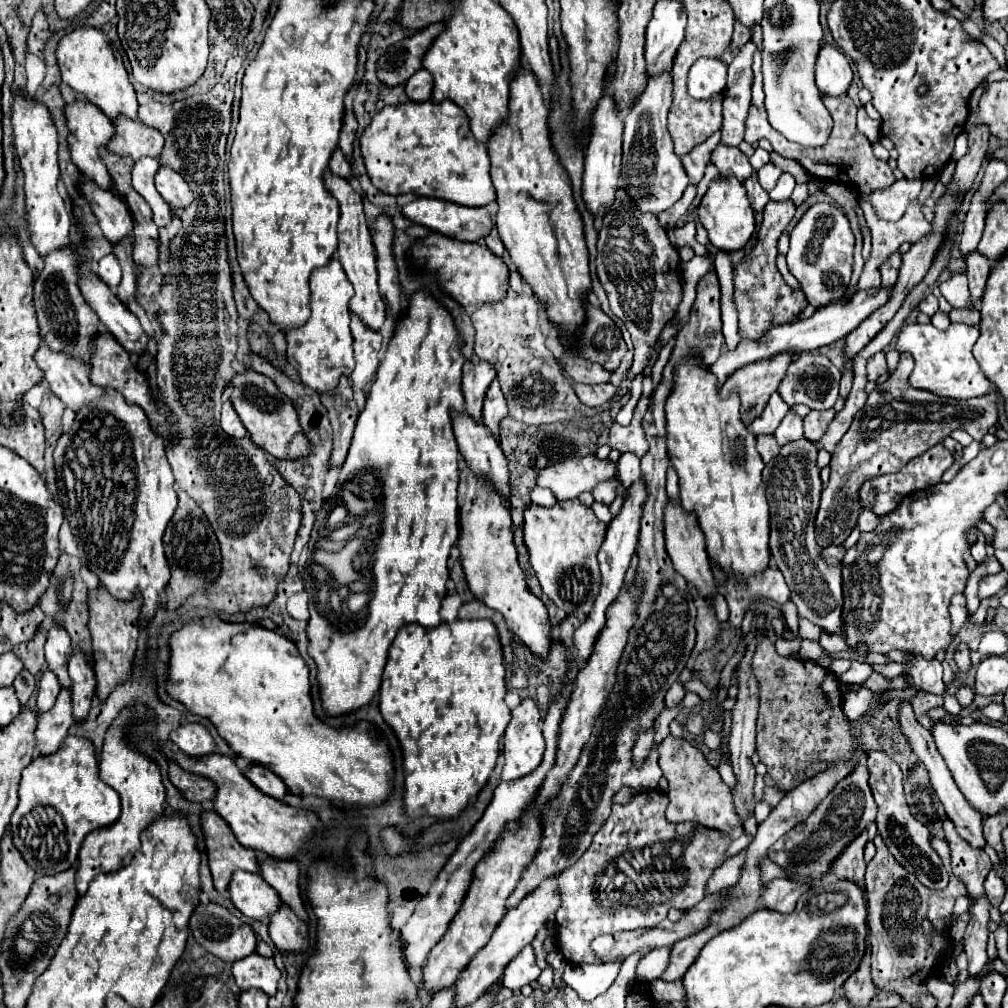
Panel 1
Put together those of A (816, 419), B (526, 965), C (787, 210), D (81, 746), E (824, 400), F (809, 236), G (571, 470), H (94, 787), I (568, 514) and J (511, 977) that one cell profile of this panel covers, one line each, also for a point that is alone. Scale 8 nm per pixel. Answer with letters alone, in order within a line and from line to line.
A
B J
C
D H
E
F
G
I

